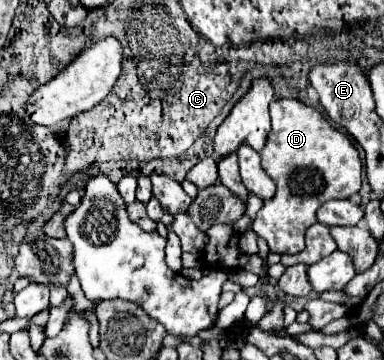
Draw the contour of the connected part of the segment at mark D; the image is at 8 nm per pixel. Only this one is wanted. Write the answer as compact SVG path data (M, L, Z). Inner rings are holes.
M276 99L270 103L270 117L271 131L260 157L278 189L258 211L252 229L266 239L272 253L298 253L304 249L306 229L316 223L316 209L330 199L348 199L360 191L362 161L350 139L302 101ZM302 171L306 171L306 179L296 181Z

